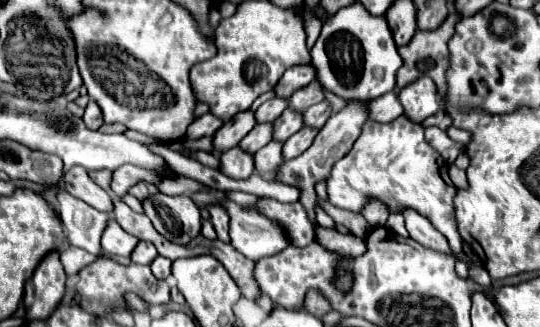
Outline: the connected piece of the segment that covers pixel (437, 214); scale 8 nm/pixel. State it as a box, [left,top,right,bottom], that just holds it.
[325,116,491,286]

